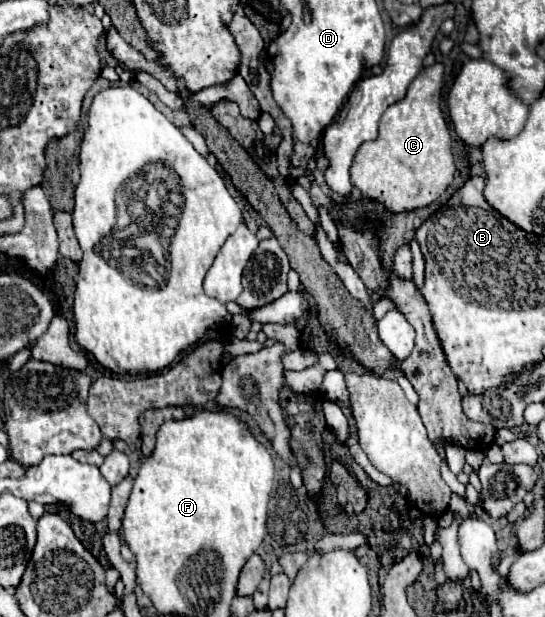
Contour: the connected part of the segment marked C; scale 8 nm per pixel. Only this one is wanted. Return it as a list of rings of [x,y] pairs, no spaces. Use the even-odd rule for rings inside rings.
[[[442,64],[422,68],[412,80],[406,96],[392,104],[380,120],[378,138],[358,148],[350,180],[364,198],[384,204],[392,214],[410,212],[432,204],[452,182],[456,166],[450,150],[450,134],[446,120],[440,112],[442,90]]]

